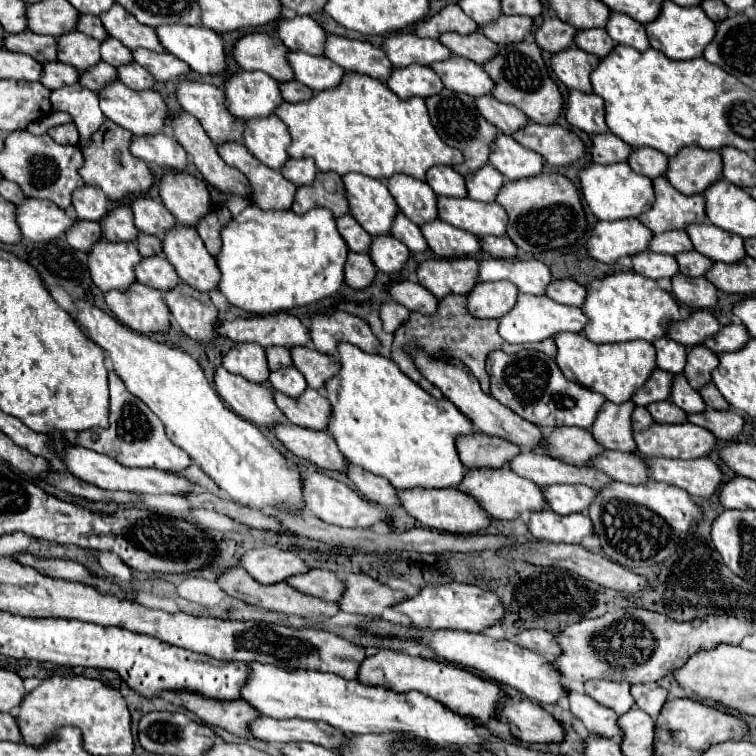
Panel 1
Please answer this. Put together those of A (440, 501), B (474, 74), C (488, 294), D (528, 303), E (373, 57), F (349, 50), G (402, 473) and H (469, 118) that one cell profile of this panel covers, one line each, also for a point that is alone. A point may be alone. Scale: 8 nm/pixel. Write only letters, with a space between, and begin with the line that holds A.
A
B
C
D
E F
G
H

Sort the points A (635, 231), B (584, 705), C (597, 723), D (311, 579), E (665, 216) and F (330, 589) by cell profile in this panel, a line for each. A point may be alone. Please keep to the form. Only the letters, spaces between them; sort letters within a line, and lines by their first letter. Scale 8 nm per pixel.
A
B C
D F
E

